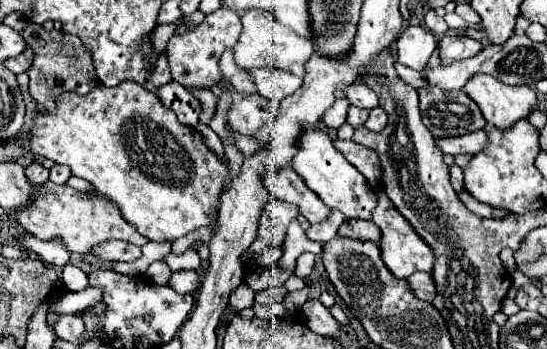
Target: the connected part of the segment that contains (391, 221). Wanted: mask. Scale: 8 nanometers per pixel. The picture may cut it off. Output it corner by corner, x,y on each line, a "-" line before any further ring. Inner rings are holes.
374,187
374,191
376,191
378,207
376,207
376,211
372,211
372,221
382,231
380,251
382,251
382,261
386,263
388,271
392,271
392,275
396,279
406,279
414,271
432,271
432,267
434,267
434,253
432,253
432,249
414,233
412,227
408,227
408,221
394,209
392,201
388,201
384,189
382,187

